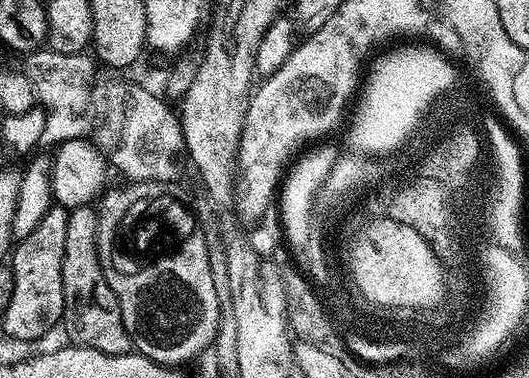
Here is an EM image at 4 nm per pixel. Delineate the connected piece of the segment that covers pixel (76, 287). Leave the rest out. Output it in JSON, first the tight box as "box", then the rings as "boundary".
{"box":[61,206,132,355],"boundary":[[[93,206],[76,207],[70,211],[68,230],[64,240],[64,265],[62,266],[62,284],[64,285],[64,313],[61,326],[66,327],[66,335],[71,344],[100,349],[100,353],[109,355],[124,355],[131,350],[132,344],[128,329],[124,329],[124,317],[120,317],[120,305],[116,301],[116,293],[108,285],[102,272],[98,256],[98,220],[99,212],[94,212]]]}

